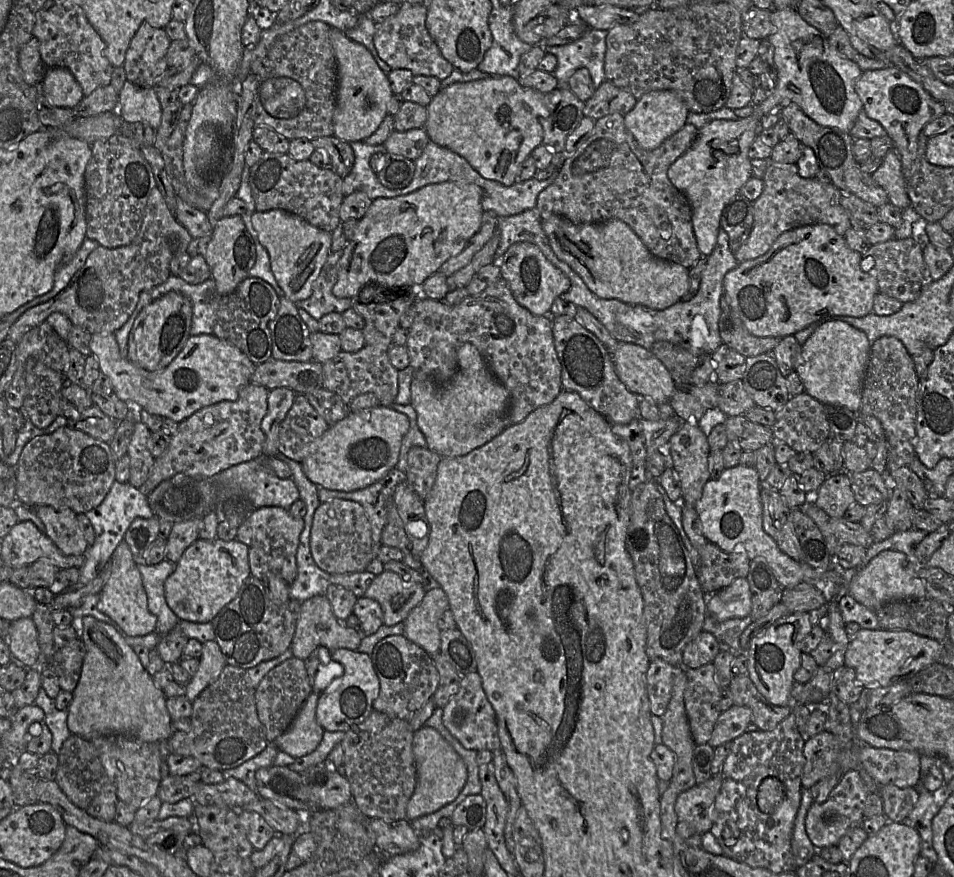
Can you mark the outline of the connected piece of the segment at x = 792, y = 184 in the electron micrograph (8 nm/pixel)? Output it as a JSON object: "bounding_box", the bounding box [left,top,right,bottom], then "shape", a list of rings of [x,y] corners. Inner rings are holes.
{"bounding_box":[734,162,850,263],"shape":[[[770,162],[763,180],[763,191],[753,202],[753,226],[748,239],[734,254],[739,263],[765,254],[786,231],[806,225],[828,224],[844,236],[850,229],[850,220],[841,205],[841,191],[831,184],[814,178],[802,178],[797,164]]]}

